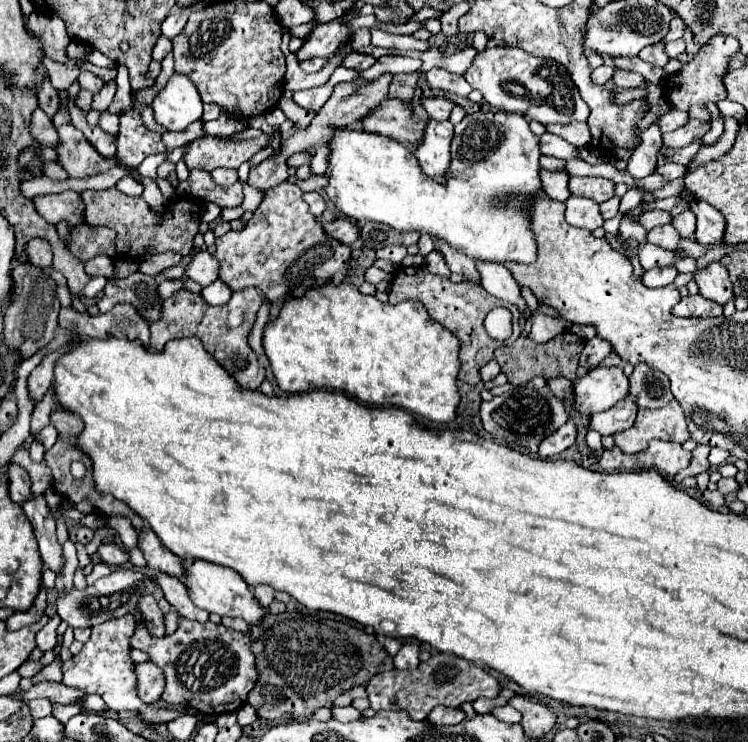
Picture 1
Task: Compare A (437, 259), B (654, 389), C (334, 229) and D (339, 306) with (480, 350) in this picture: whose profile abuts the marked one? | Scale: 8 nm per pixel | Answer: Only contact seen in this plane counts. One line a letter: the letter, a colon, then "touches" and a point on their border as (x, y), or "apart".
A: touches (433, 272)
B: apart
C: apart
D: touches (440, 324)

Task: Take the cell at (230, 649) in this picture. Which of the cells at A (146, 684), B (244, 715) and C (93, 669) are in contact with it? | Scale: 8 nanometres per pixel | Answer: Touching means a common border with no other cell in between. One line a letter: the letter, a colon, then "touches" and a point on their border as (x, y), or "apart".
A: touches (163, 675)
B: touches (240, 706)
C: touches (134, 630)

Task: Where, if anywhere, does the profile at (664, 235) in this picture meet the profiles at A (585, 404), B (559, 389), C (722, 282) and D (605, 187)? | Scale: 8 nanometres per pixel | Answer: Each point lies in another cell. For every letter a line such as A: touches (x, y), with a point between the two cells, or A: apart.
A: apart
B: apart
C: apart
D: apart

